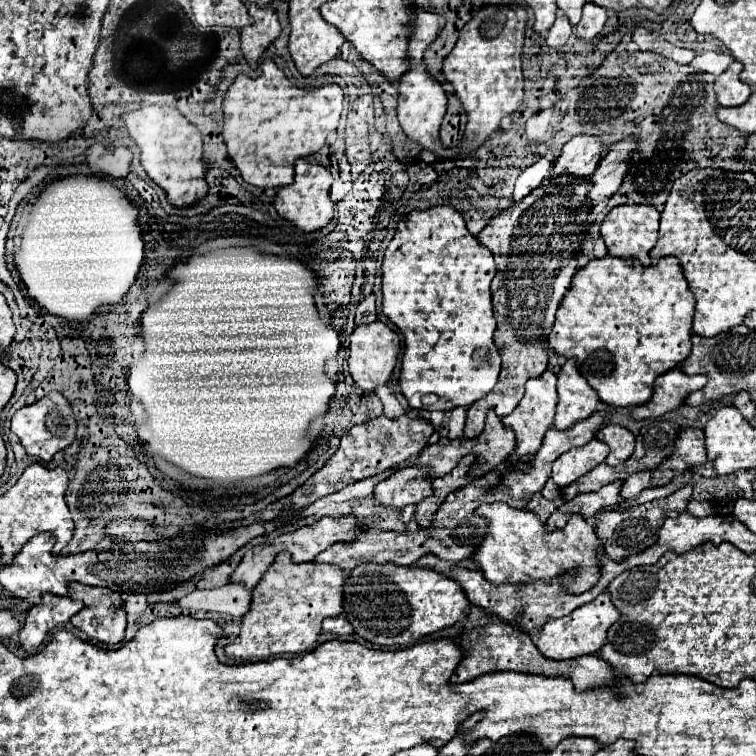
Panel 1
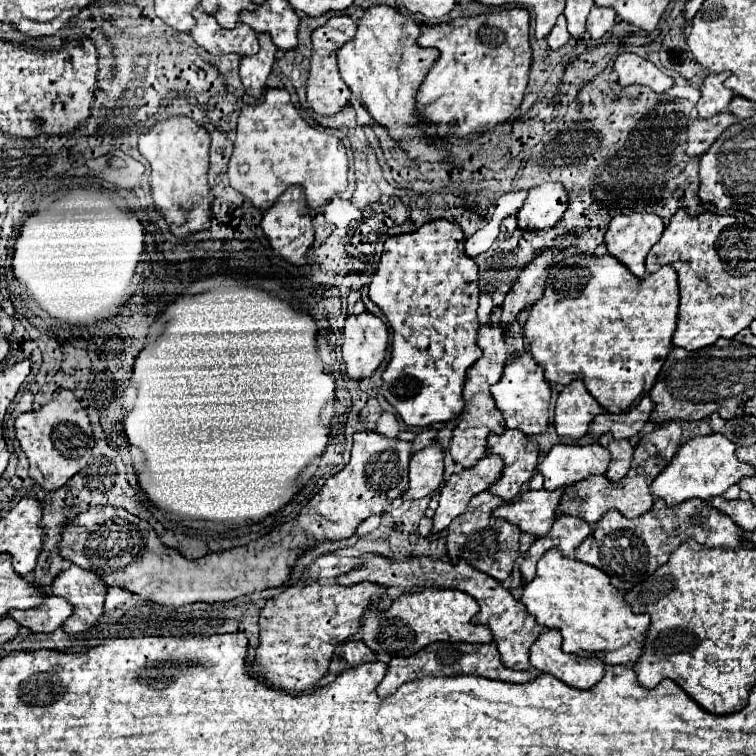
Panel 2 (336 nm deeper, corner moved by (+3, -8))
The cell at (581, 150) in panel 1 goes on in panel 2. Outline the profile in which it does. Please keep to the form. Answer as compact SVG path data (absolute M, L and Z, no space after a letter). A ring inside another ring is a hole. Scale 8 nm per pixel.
M545 182L529 190L521 210L517 212L517 224L521 230L547 230L553 228L567 210L567 192L561 184Z

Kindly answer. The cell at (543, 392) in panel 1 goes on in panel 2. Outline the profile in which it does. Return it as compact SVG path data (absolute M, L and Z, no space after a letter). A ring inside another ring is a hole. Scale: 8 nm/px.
M529 352L509 358L501 380L491 386L491 394L493 394L495 406L501 410L505 418L507 428L517 428L527 436L535 436L545 432L545 428L549 426L551 388L543 378L543 368L533 360Z

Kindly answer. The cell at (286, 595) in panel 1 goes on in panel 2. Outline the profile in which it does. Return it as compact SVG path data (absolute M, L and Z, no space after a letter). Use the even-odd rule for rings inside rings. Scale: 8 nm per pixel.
M325 554L313 562L305 572L305 578L285 588L279 596L267 600L259 616L259 648L253 674L273 684L275 688L301 692L313 688L329 670L335 646L347 642L361 628L361 618L375 598L381 598L385 590L373 582L361 582L355 586L335 586L337 576L347 574L363 566L361 558L343 558ZM333 586L333 588L319 588Z

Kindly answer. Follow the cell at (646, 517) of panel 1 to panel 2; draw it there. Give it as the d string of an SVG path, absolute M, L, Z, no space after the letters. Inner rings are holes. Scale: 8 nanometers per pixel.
M655 500L649 512L633 520L617 514L617 510L605 512L593 526L593 532L575 550L575 560L603 570L611 578L611 584L615 588L629 592L635 584L663 566L669 560L671 552L691 536L699 536L699 544L711 548L729 546L737 550L743 546L743 530L727 514L709 506L709 502L681 502L681 506L669 508L665 502Z

